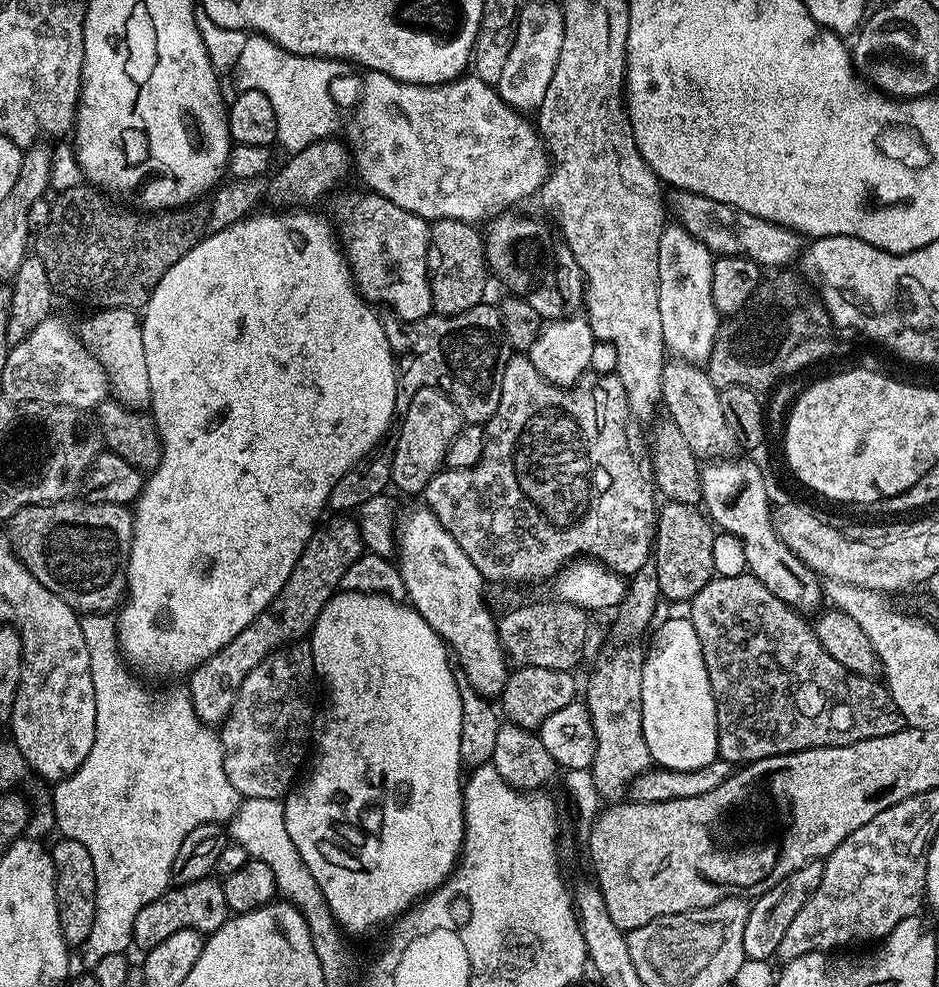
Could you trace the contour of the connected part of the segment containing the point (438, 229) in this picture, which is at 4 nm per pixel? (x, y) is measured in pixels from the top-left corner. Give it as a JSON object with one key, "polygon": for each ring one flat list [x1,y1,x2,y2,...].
{"polygon":[[434,220,432,230,432,247,430,249,430,290,432,291,432,311,437,316,457,316,485,299,484,291,488,288,487,250,484,248,485,237,479,227,467,224,465,220]]}

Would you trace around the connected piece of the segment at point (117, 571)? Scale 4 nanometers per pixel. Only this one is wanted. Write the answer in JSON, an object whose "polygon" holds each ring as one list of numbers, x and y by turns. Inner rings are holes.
{"polygon":[[69,498,57,504,26,506,6,521,6,531,20,560,46,590,58,594,58,598,77,613,108,614,121,607,128,590,128,559,136,529,134,512,122,504,94,504,81,500]]}

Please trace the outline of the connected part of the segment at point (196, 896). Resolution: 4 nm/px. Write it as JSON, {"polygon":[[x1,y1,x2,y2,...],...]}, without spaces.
{"polygon":[[216,878,195,880,169,887,167,892,154,898,154,902,142,906,142,910,138,910,138,918,134,918,132,938,137,949,147,950,158,946,158,942,166,942,166,938,170,938,170,934,178,934,178,930,189,928,201,934,211,934,229,918,223,883]]}

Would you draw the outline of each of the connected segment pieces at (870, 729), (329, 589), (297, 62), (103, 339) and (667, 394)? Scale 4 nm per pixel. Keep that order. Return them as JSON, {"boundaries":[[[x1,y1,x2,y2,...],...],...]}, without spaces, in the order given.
{"boundaries":[[[751,574,743,576,713,575,712,580,706,582,706,586,702,590,698,590,698,594,692,597,690,607,692,607,690,619,694,630,698,630,698,642,702,642,702,658,706,662,710,686,716,699,719,759,732,764,734,762,744,764,771,756,785,756,791,752,801,752,807,748,841,748,866,738,894,734,905,727,902,714,897,710,896,703,892,701,892,695,879,679,871,676,851,676,842,666,842,662,834,662,834,658,830,658,830,654,826,654,822,642,818,642,815,629,809,624,809,621,807,624,800,617,803,615,797,609,791,608,789,604,782,602,774,594,770,594,770,590,766,590,766,586,762,586,762,582,758,582,758,578,754,578]],[[350,518,332,519,336,520,330,521,328,525,325,523,323,526,317,527,308,539,286,586,282,586,282,590,274,598,274,602,270,602,270,606,266,606,266,610,262,614,258,614,258,618,254,618,254,622,250,622,250,626,246,626,246,630,242,630,242,634,238,634,238,638,231,640,218,654,214,654,209,660,192,669,190,673,192,681,189,682,187,691,191,695,194,710,205,725,223,725,232,713,232,704,236,701,237,689,250,672,268,656,288,646,284,644,292,644,295,640,302,639,303,636,305,639,311,633,312,627,318,622,318,616,322,614,322,610,326,606,326,602,330,602,330,598,341,591,343,584,340,583,343,582,344,575,359,562,360,555,365,555,366,549,361,529,357,523,354,520,353,522,348,520]],[[197,11,196,25,202,34,202,42,206,46,206,54,210,58,212,67,217,73,224,74,227,68,236,64,236,88,257,88,266,98,270,98,270,106,274,106,274,114,278,122,276,144,285,148,285,153,301,152,319,140,327,140,336,128,336,100,332,97,332,79,340,72,341,61,336,58,322,56,300,56,298,53,288,52,269,38,259,34,249,35,239,28,223,28,218,26,203,12]],[[106,308,95,314,97,316,91,318,86,338,101,364,108,369,115,395,132,406,147,405,150,400,150,373,146,371,141,317,130,308]],[[670,360,662,374,661,401,666,412,678,425,692,452,700,460,725,455,726,447,735,443,733,431,726,424,722,413,719,389,710,382,707,371,688,361]]]}

